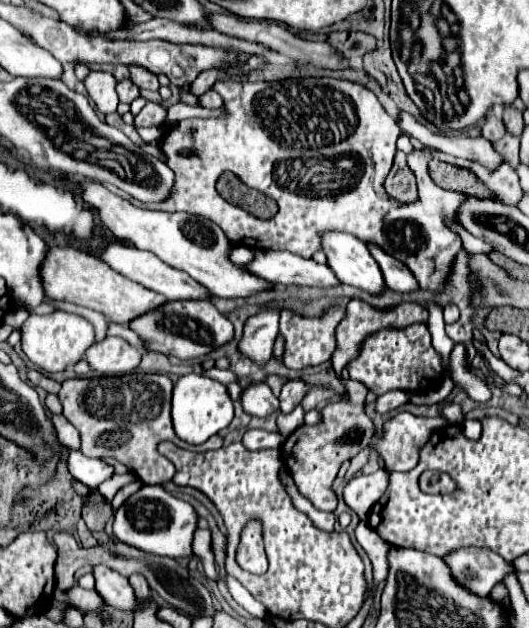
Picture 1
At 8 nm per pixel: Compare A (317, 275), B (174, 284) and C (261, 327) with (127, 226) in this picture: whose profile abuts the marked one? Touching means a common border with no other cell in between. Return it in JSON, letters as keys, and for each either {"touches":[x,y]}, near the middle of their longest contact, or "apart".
{"A":{"touches":[258,276]},"B":{"touches":[167,264]},"C":"apart"}

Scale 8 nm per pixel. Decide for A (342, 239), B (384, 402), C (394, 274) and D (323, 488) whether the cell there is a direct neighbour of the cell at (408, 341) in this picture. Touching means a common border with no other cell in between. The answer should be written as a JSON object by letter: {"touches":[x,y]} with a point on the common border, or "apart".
{"A":"apart","B":{"touches":[394,388]},"C":"apart","D":{"touches":[360,382]}}

